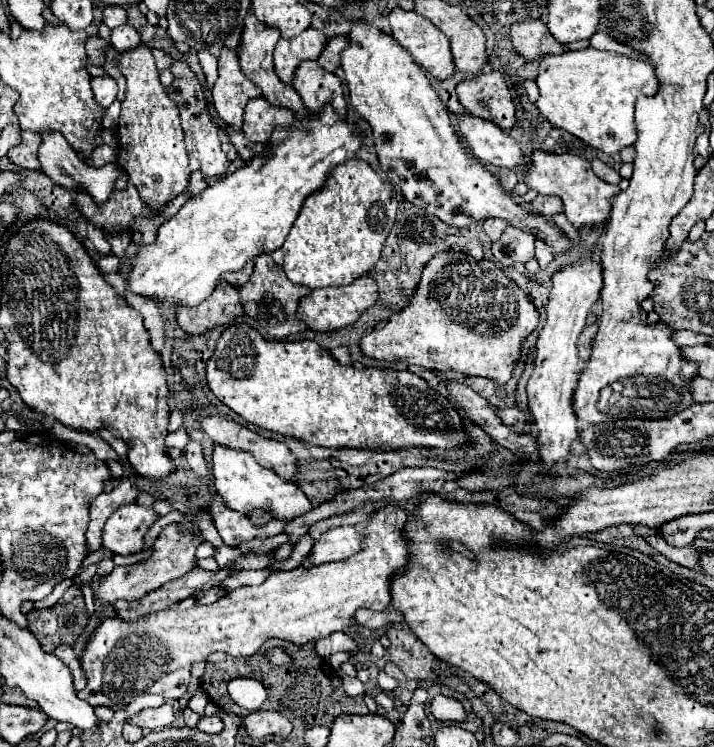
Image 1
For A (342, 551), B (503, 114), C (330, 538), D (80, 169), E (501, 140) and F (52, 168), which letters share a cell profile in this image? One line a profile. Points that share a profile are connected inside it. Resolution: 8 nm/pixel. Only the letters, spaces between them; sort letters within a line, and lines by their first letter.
A C
B
D F
E

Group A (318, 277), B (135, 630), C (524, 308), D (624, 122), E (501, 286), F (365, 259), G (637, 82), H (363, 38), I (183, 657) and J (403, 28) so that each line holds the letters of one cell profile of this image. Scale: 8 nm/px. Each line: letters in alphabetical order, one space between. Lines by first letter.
A F
B I
C E
D G
H
J

